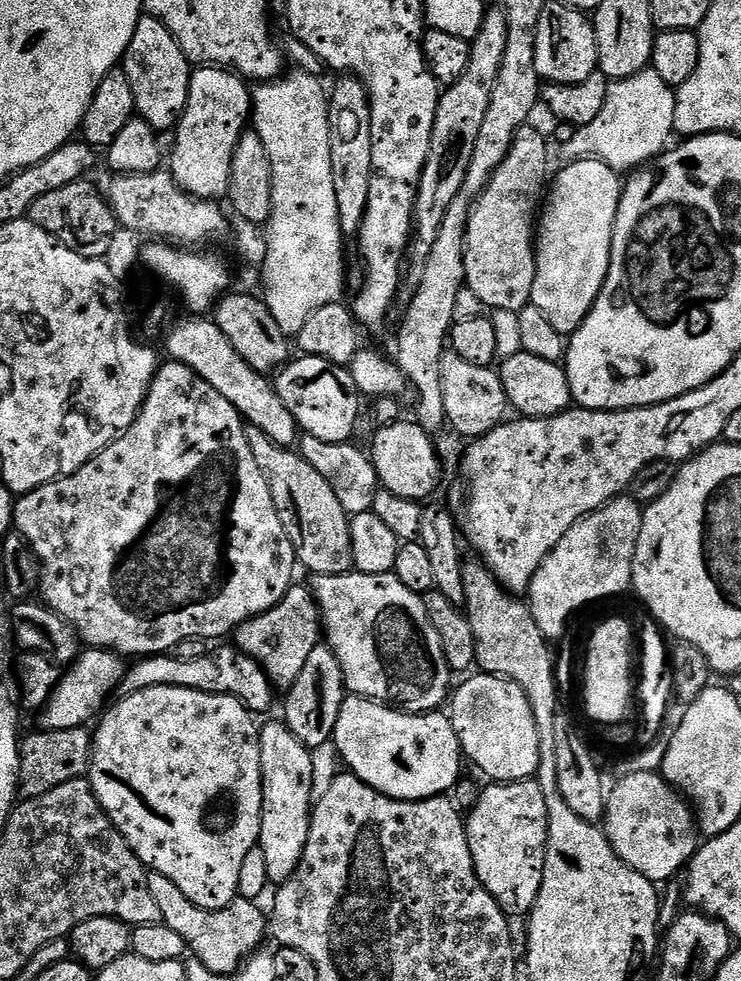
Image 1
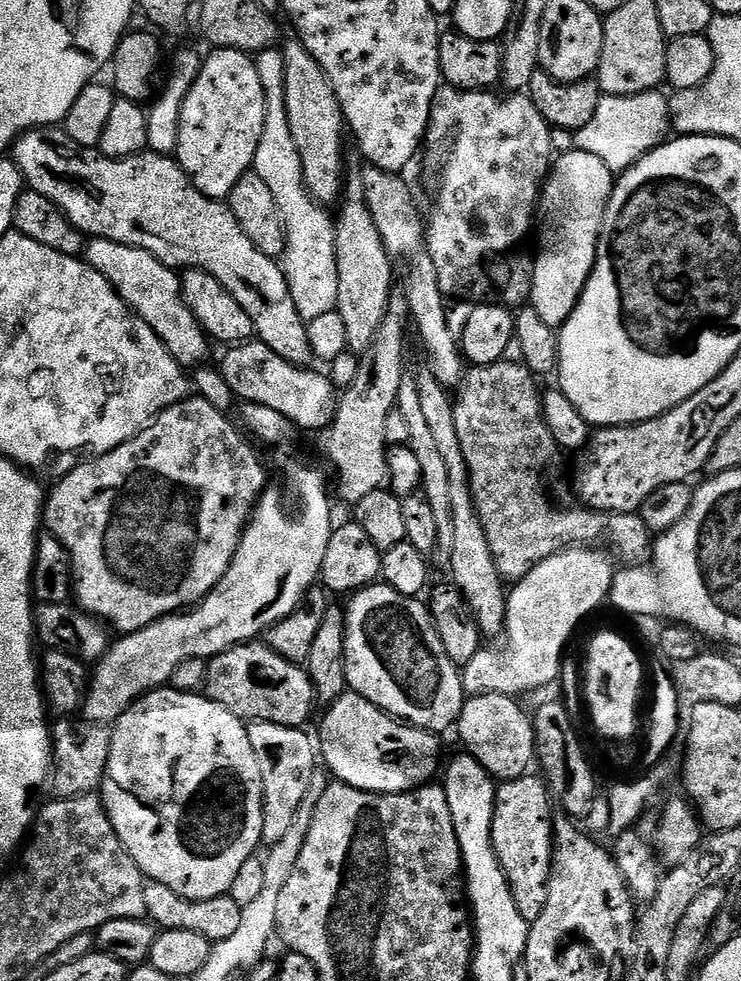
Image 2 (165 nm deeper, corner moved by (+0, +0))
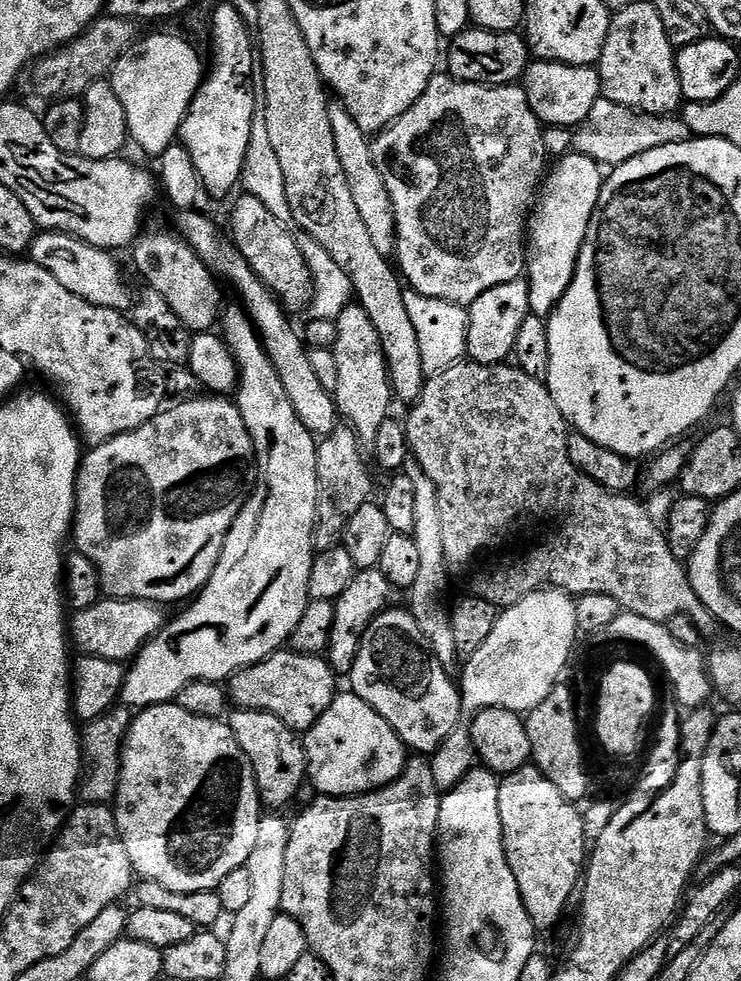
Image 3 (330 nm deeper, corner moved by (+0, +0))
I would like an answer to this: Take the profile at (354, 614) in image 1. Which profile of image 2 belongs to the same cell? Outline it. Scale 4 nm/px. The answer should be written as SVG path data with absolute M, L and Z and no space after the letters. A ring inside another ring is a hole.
M377 582L369 584L368 587L360 589L359 592L351 593L349 604L346 604L344 613L344 669L348 679L348 688L356 692L362 698L366 698L374 706L378 706L387 712L389 716L412 725L413 728L422 728L425 732L440 734L443 728L448 728L457 723L460 718L460 711L466 699L466 693L463 688L463 678L461 669L450 658L446 658L446 649L442 646L442 638L438 638L438 630L434 630L432 625L432 615L428 613L425 601L420 598L403 596L398 594L389 584Z

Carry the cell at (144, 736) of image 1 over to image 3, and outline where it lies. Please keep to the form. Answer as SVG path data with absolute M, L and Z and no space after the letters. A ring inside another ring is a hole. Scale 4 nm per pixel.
M173 702L142 708L133 715L132 724L124 739L124 753L120 755L120 785L116 791L114 811L120 837L126 846L126 854L130 854L132 870L137 877L162 882L162 886L175 892L210 892L219 889L222 878L226 878L230 870L238 870L247 865L250 854L254 850L254 842L258 842L262 805L260 791L256 785L256 775L238 738L234 738L231 723L223 719L215 720L202 718L198 714L190 714L190 710L182 710L182 706Z

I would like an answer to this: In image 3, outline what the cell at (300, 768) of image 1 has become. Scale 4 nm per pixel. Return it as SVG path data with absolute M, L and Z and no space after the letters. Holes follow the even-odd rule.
M236 710L231 716L234 738L238 738L256 775L261 805L268 810L284 810L280 808L286 807L299 794L300 787L306 784L308 756L304 752L303 739L274 714L258 710Z

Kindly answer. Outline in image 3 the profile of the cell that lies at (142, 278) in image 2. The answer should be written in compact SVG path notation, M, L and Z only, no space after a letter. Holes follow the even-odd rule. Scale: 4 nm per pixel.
M41 231L30 249L30 259L35 264L50 270L70 294L78 294L78 298L86 298L94 306L109 308L115 312L127 313L134 304L134 292L128 289L124 281L124 272L115 260L111 251L95 248L84 240L77 240L74 236L67 236L64 232Z

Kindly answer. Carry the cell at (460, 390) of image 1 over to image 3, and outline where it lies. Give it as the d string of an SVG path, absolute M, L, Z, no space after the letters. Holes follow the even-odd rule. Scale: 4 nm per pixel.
M336 102L330 107L330 126L334 130L334 146L338 146L338 159L342 162L342 170L346 170L346 182L350 182L350 194L354 194L354 202L358 206L358 214L362 214L362 222L366 222L366 230L370 230L370 239L374 246L386 254L396 250L396 215L390 202L390 194L386 190L386 182L372 157L372 146L369 133L364 132L358 122Z

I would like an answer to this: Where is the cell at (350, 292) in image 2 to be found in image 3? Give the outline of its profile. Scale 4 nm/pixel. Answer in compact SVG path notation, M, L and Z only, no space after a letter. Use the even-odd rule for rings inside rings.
M359 302L347 304L342 314L335 319L338 338L331 348L334 362L338 362L338 390L334 393L336 410L344 416L361 445L372 446L378 436L382 424L390 419L388 412L394 405L392 383L388 377L388 363L382 350L382 342L378 338L378 330L374 330L374 322L370 322L370 314Z

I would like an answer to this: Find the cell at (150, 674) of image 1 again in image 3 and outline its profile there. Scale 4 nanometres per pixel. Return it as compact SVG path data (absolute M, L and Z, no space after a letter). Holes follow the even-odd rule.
M281 650L262 662L242 668L230 680L230 700L237 709L274 714L297 734L307 733L338 695L338 677L324 656L303 656Z

